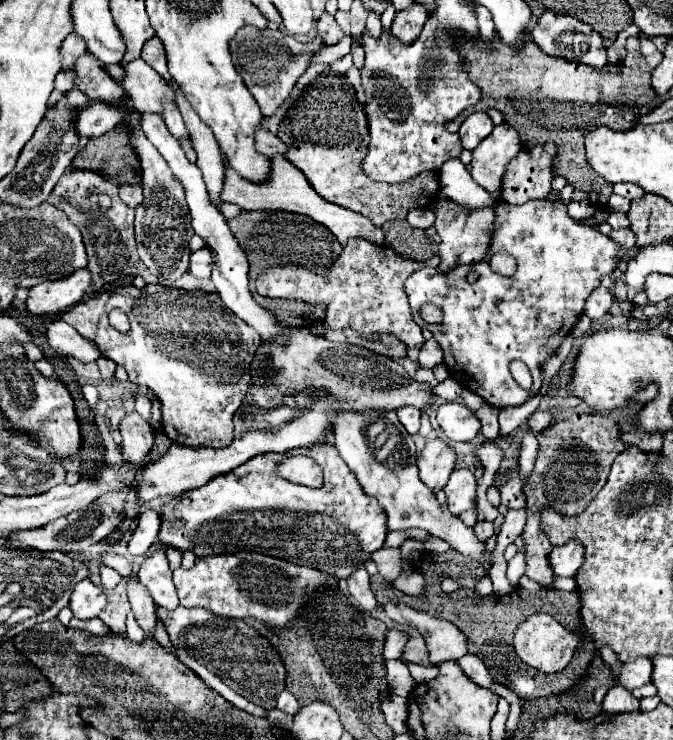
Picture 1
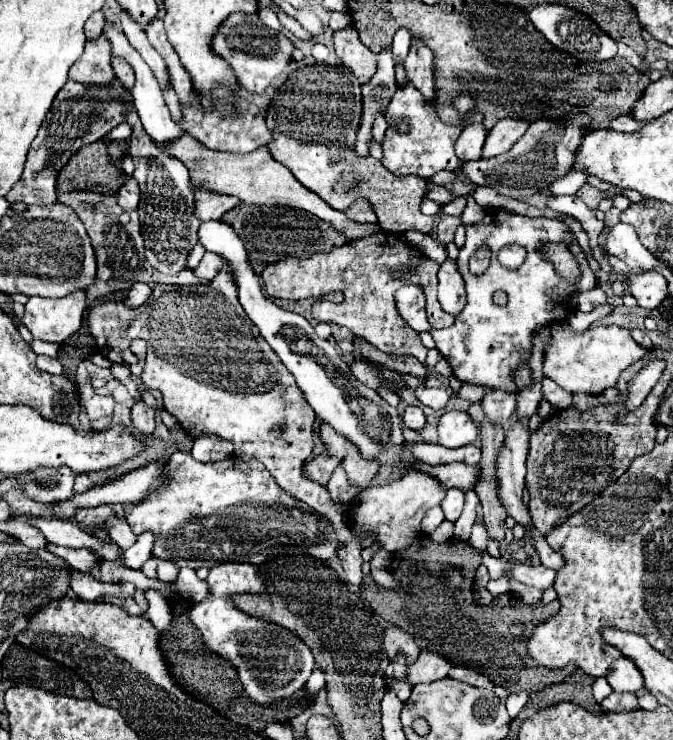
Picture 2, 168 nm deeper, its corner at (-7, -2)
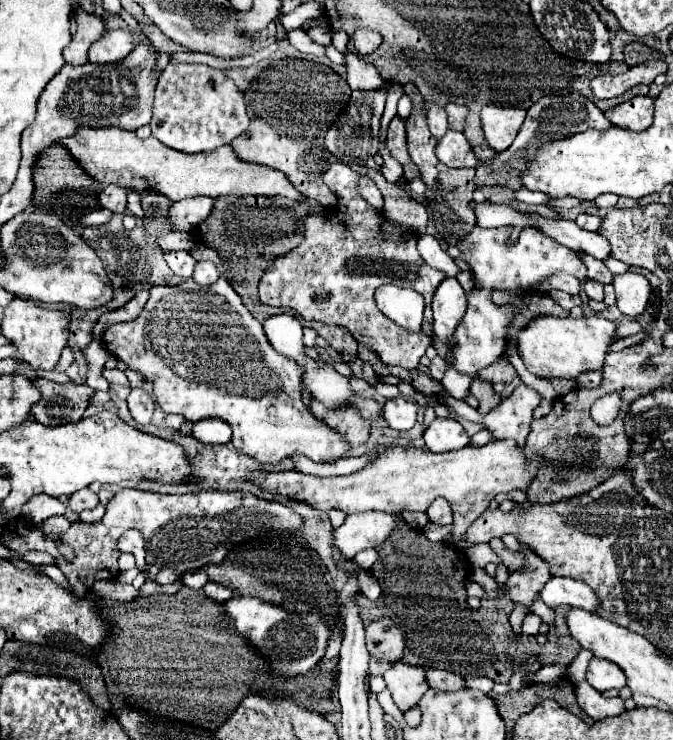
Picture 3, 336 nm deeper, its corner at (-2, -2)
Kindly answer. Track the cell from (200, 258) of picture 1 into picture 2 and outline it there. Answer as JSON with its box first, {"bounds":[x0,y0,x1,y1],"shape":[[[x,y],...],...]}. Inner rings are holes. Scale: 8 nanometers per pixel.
{"bounds":[194,252,222,282],"shape":[[[206,252],[200,266],[194,270],[194,274],[198,278],[202,278],[204,282],[210,282],[220,272],[220,268],[222,268],[222,258],[214,252]]]}

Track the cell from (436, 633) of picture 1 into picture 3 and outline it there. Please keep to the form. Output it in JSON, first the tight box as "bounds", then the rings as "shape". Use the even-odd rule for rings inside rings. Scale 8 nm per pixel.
{"bounds":[385,662,427,712],"shape":[[[395,662],[385,674],[385,684],[393,696],[393,702],[401,712],[415,706],[427,692],[427,668],[411,666],[405,662]]]}

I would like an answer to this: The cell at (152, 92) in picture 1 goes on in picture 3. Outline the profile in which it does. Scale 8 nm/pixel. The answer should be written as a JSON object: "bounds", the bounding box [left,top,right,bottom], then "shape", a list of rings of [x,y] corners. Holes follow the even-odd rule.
{"bounds":[89,30,133,64],"shape":[[[113,30],[105,32],[101,40],[97,40],[89,50],[89,60],[95,64],[109,64],[127,58],[133,50],[133,34],[129,30]]]}

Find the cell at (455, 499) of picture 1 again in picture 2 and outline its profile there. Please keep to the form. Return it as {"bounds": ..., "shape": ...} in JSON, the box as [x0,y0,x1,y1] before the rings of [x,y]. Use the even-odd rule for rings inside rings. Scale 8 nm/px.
{"bounds":[440,488,464,522],"shape":[[[456,488],[448,490],[442,504],[440,504],[440,508],[444,512],[444,518],[450,520],[450,522],[456,522],[460,518],[462,506],[464,506],[464,494],[462,494],[462,490],[456,490]]]}

